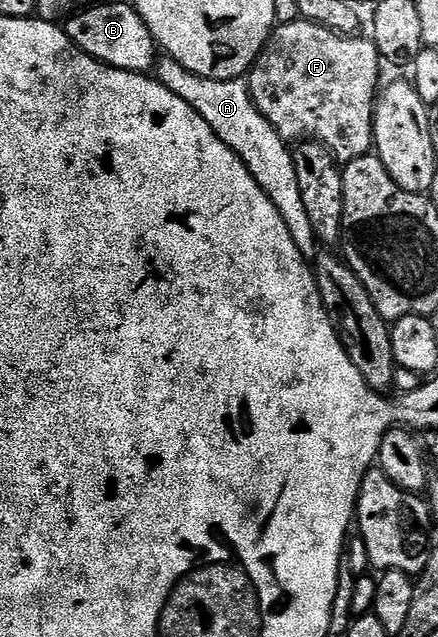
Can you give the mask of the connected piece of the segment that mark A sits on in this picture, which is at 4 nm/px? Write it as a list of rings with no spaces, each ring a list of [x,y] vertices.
[[[164,57],[161,58],[154,68],[155,78],[162,85],[168,87],[173,94],[179,95],[180,99],[216,131],[218,138],[225,143],[232,152],[248,167],[252,179],[260,183],[264,195],[276,203],[276,211],[280,211],[280,219],[288,223],[288,231],[292,231],[292,239],[296,239],[296,247],[308,259],[315,256],[320,242],[314,235],[312,219],[308,219],[308,210],[304,207],[304,198],[300,191],[300,179],[296,179],[296,163],[291,146],[260,115],[256,103],[251,98],[250,84],[247,78],[236,80],[214,80],[206,76],[198,76],[194,72],[188,71],[182,64],[175,60]]]

